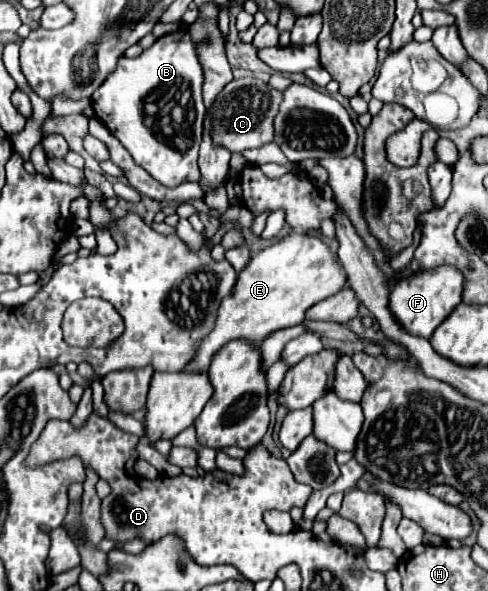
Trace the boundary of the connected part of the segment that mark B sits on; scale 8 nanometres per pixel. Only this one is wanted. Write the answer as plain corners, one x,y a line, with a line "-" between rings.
178,29
170,35
164,35
160,39
154,41
152,47
144,49
138,57
120,57
116,63
116,69
104,79
104,83
92,93
92,109
96,113
96,117
110,129
110,133
128,149
128,153
132,155
134,163
140,165
142,169
146,169
160,185
164,187
178,187
186,181
200,181
200,169
198,169
198,147
202,141
202,121
204,121
204,103
202,103
202,69
198,69
198,61
194,57
194,47
190,41
190,35
186,33
186,29

